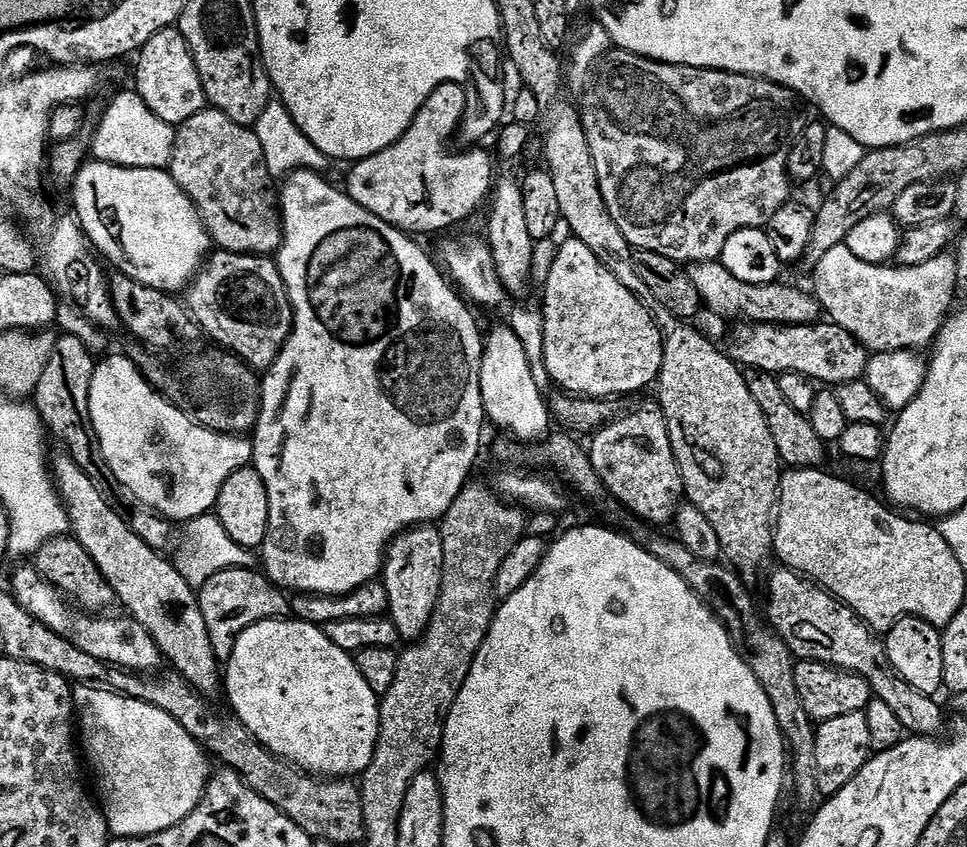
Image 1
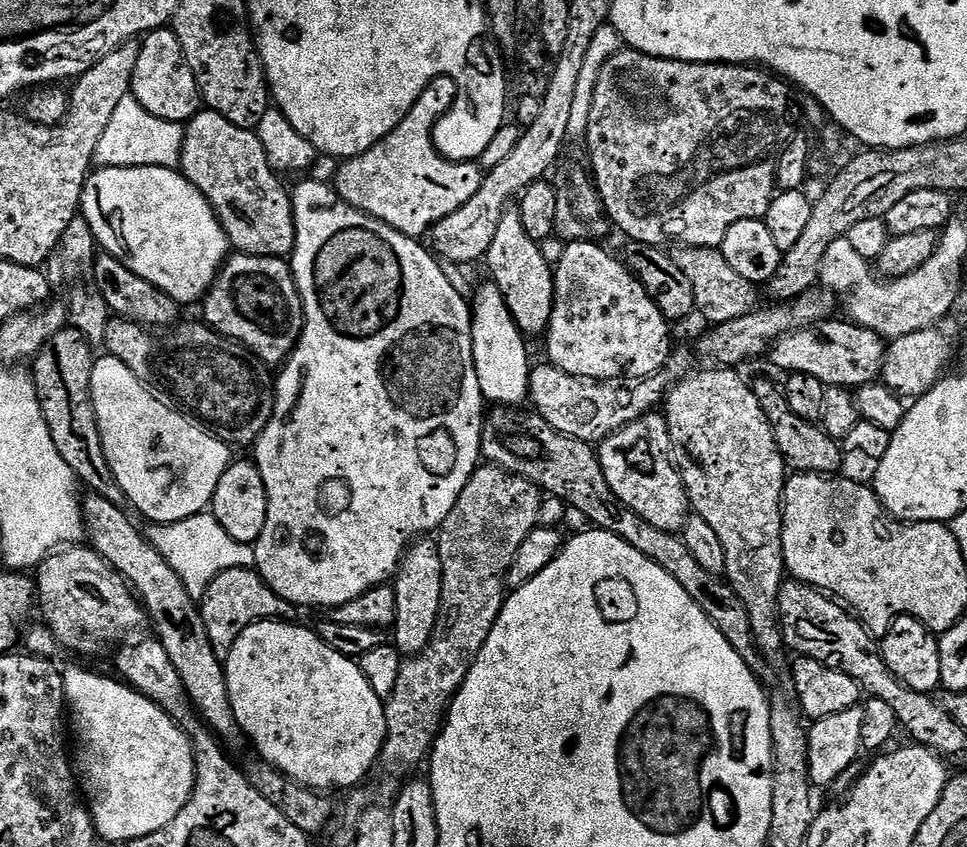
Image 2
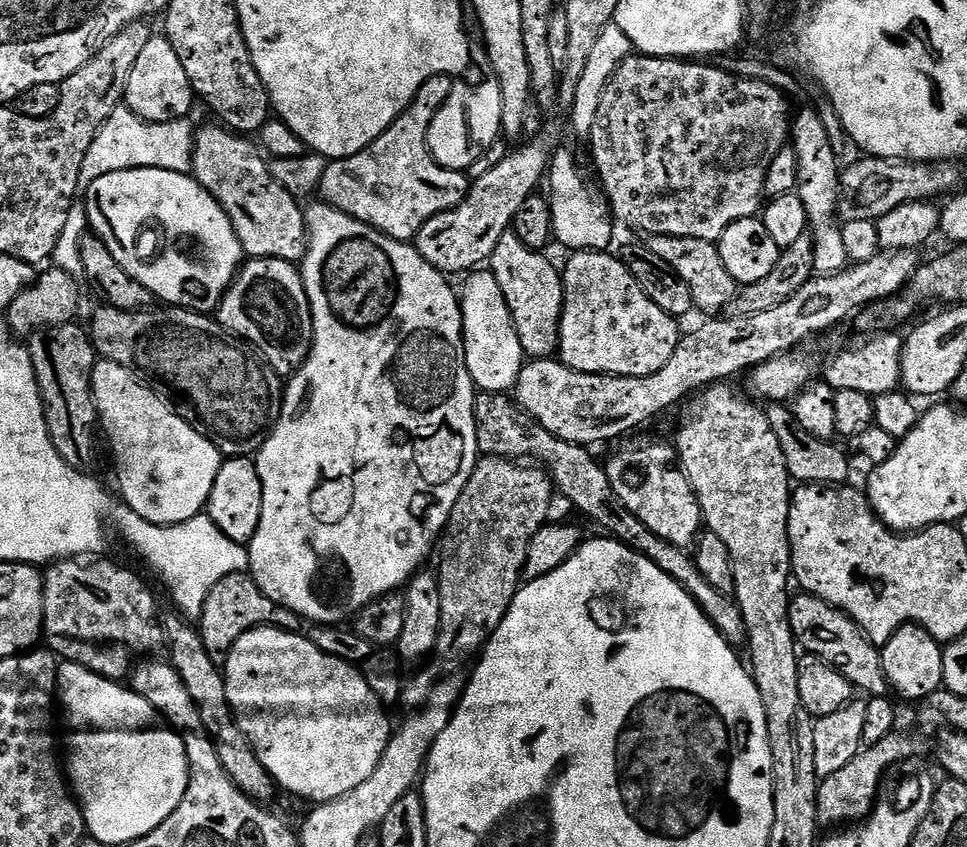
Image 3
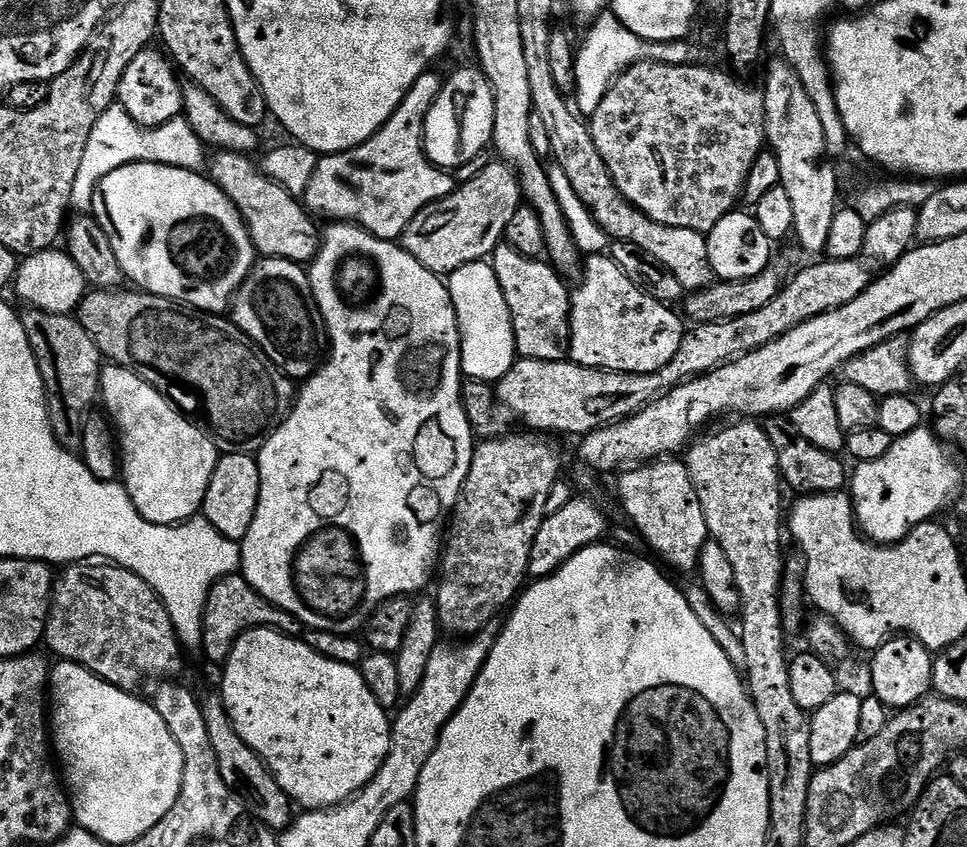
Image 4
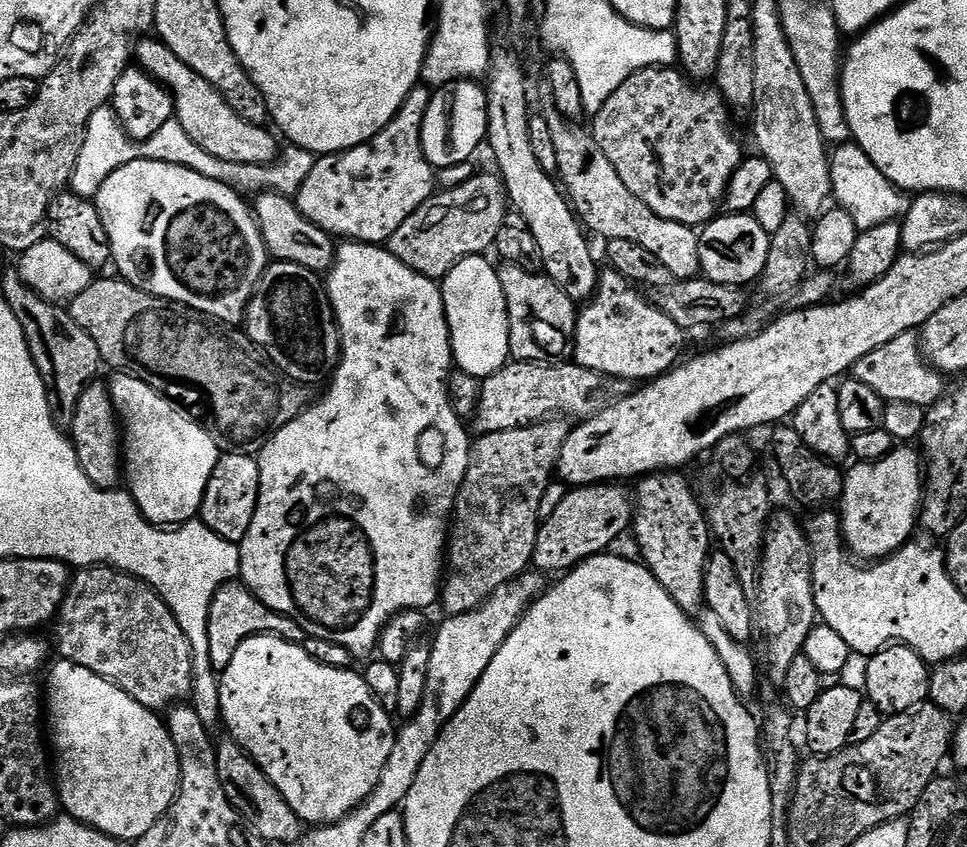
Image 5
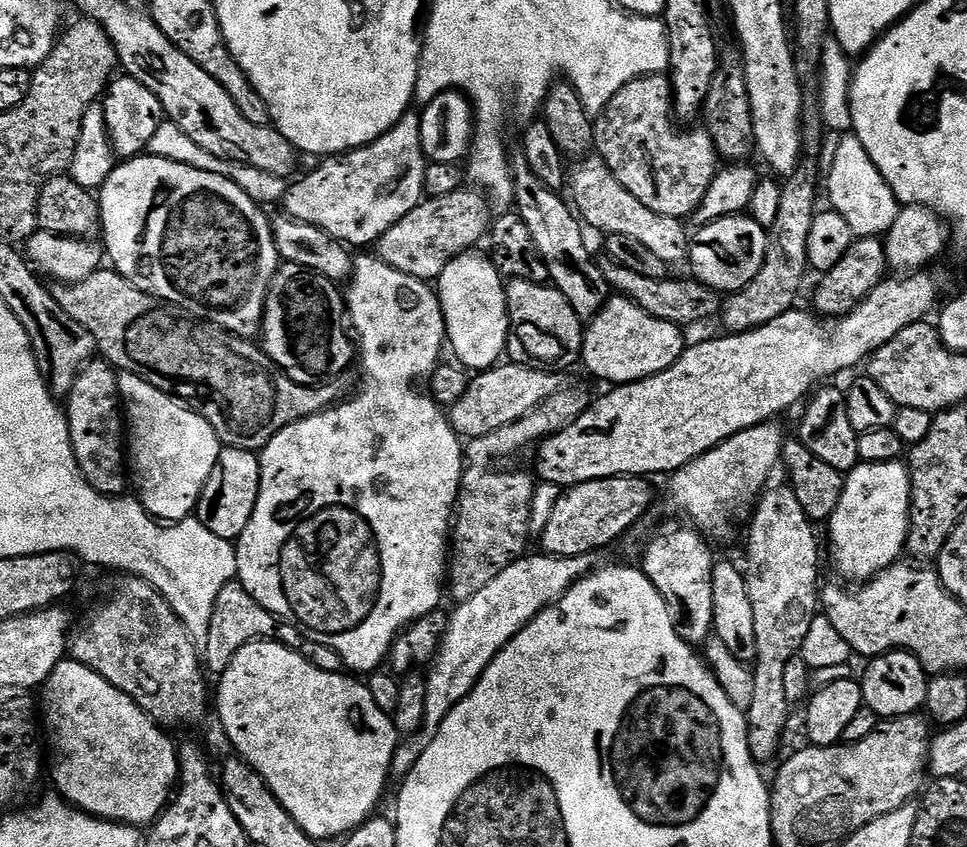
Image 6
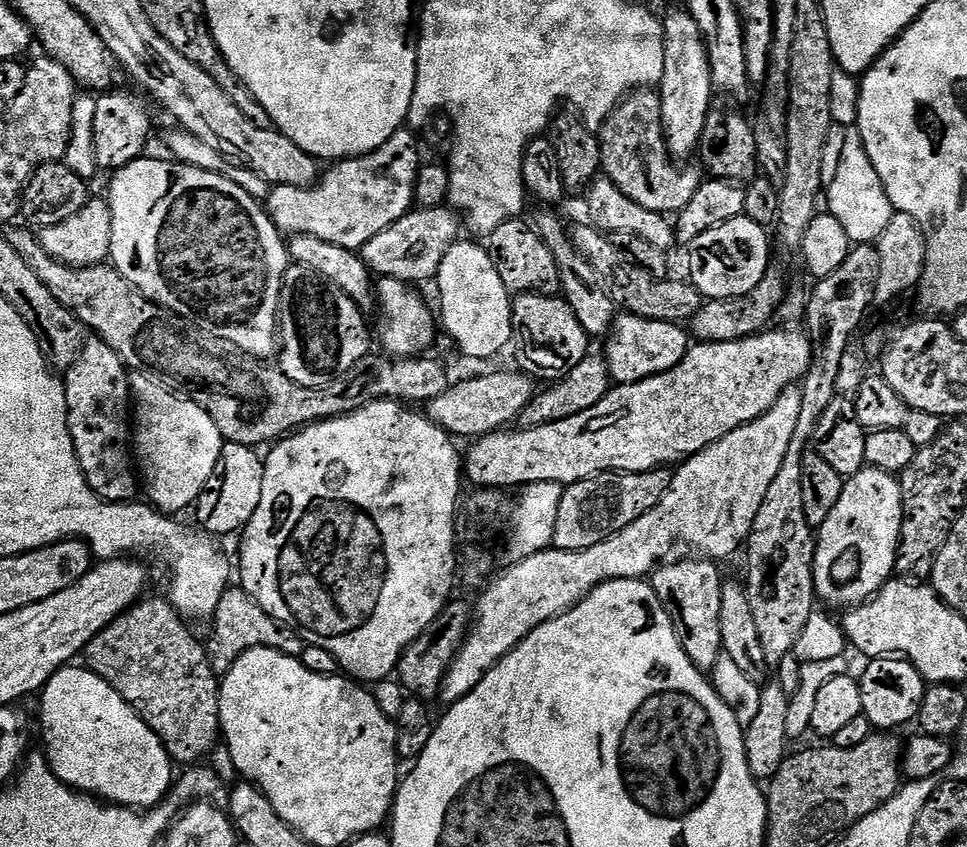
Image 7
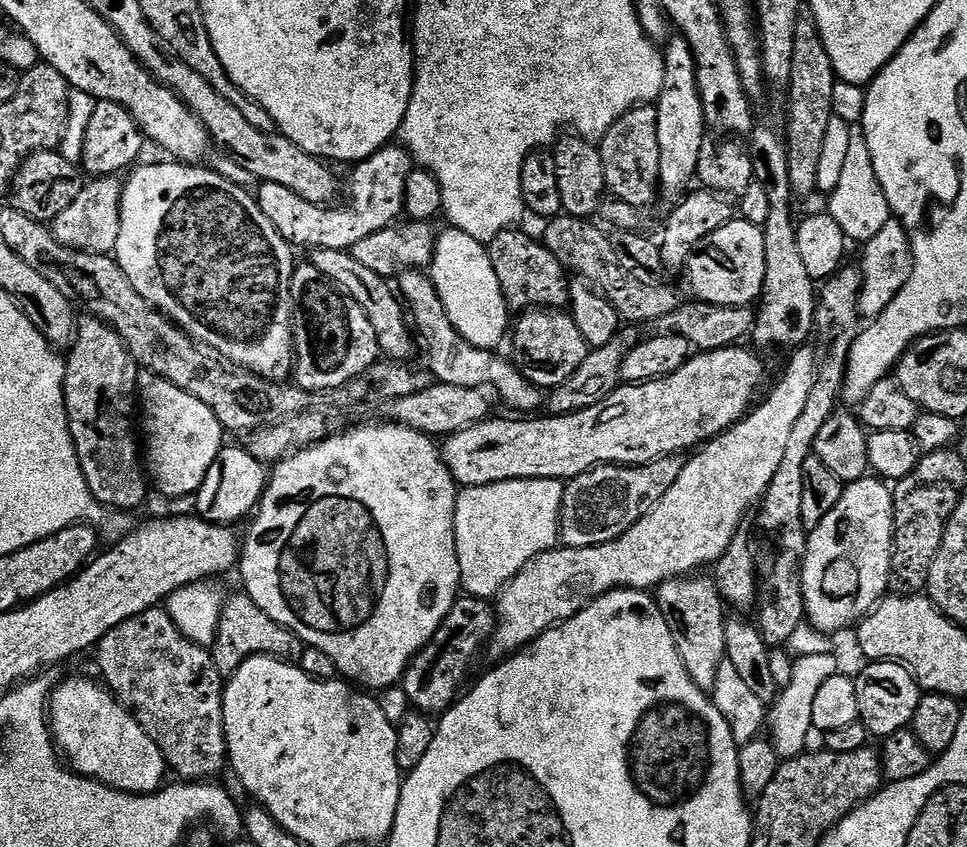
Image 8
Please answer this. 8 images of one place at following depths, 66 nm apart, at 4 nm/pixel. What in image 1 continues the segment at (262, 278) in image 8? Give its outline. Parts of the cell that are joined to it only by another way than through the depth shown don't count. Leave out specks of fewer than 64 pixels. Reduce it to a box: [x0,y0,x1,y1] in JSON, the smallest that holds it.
[71,162,212,294]

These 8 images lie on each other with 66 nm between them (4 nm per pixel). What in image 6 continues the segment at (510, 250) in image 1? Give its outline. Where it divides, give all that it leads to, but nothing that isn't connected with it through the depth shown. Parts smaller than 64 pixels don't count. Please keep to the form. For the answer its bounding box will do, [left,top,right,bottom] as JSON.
[506,279,584,370]

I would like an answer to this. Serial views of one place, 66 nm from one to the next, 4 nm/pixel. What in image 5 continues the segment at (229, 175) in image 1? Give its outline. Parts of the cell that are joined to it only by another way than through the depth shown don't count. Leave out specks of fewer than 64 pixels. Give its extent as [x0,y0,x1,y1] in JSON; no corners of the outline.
[254,192,337,274]

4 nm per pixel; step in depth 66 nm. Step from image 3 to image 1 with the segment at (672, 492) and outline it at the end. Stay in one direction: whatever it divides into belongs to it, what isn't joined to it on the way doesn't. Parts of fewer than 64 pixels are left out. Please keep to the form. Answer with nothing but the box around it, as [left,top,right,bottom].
[590,402,685,525]

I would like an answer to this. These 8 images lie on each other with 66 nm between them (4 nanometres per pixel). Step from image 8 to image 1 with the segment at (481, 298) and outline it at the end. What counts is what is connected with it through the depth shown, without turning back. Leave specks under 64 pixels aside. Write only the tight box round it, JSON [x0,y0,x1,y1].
[480,326,550,442]

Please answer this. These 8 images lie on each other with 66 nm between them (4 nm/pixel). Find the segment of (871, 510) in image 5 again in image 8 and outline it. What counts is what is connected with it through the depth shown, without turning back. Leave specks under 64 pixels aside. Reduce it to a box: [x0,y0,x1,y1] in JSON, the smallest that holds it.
[802,478,894,634]

